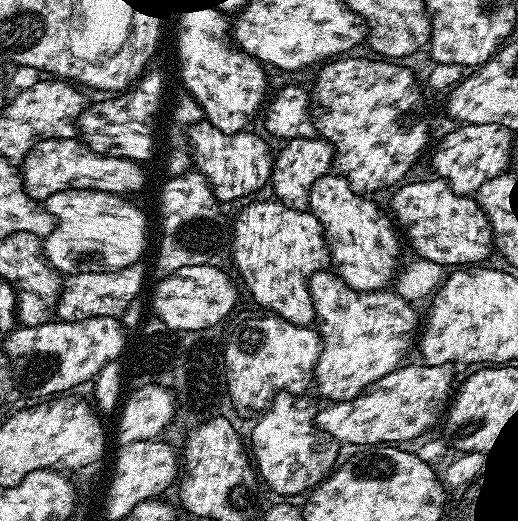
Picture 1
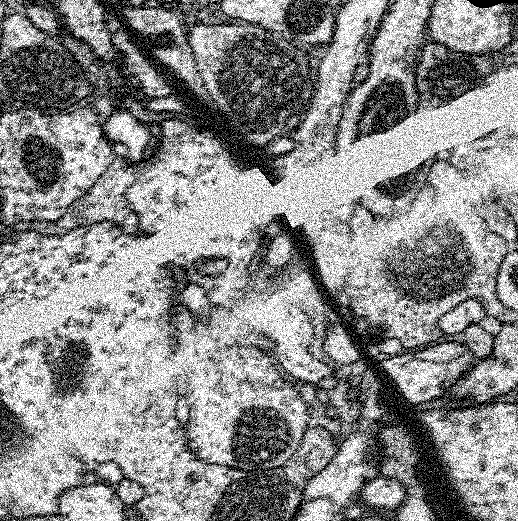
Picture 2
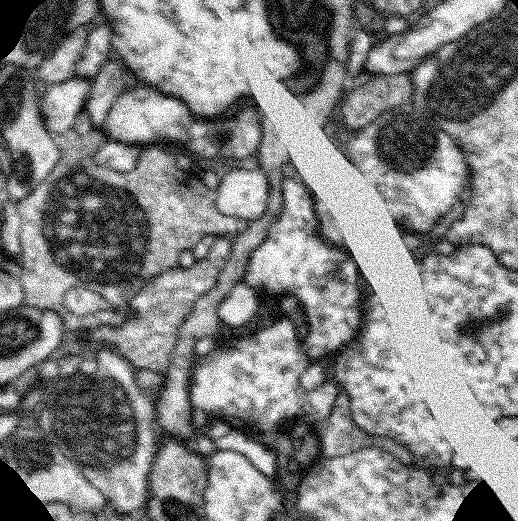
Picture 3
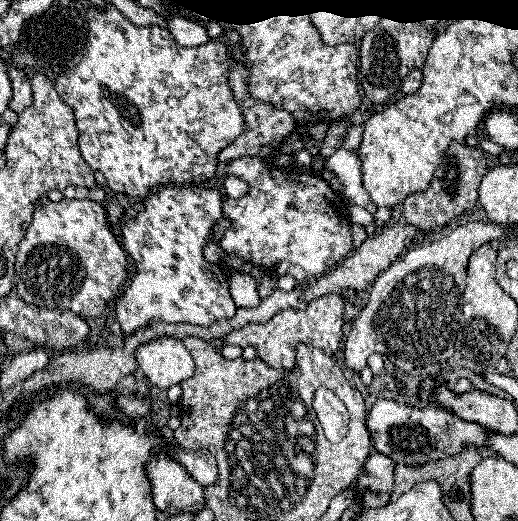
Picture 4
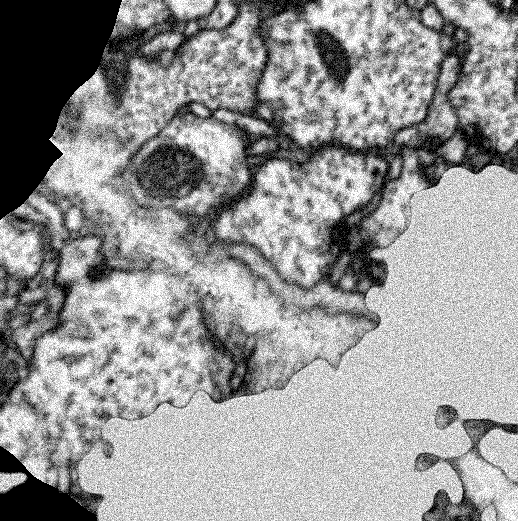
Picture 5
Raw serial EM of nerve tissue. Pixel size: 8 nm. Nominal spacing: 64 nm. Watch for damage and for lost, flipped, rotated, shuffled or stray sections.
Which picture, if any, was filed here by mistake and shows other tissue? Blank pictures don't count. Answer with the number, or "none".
1

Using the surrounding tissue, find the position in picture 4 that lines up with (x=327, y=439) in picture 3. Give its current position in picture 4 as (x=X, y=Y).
(x=280, y=137)

